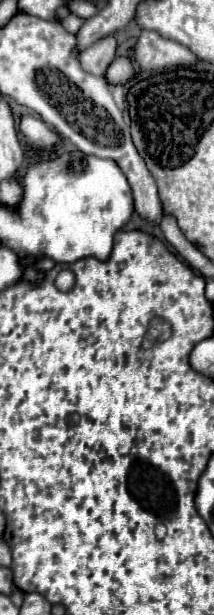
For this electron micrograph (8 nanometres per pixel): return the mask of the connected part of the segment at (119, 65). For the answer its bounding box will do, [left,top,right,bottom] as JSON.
[106,57,138,85]

